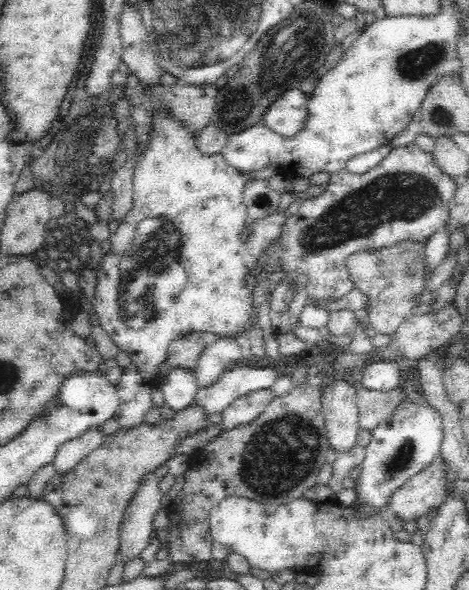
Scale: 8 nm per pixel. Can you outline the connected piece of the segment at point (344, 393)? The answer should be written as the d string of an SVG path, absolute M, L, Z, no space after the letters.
M338 381L326 389L322 414L325 418L329 448L336 456L350 452L357 444L359 411L357 389L348 381Z

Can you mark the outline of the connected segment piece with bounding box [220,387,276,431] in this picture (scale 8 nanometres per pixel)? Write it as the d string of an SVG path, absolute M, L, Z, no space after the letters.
M270 387L251 394L247 398L243 397L236 400L222 412L223 421L220 425L222 430L232 430L238 425L246 425L252 420L256 420L256 417L259 417L260 413L264 412L264 409L268 407L268 404L272 403L275 397L276 393Z

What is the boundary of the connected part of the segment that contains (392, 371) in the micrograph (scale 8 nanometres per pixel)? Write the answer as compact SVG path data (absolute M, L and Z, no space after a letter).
M374 363L362 372L360 386L377 390L389 391L403 388L404 376L396 363Z

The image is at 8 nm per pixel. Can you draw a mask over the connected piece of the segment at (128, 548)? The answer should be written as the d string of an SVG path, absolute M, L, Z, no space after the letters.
M148 475L123 516L118 538L116 563L134 560L147 547L152 537L154 516L160 511L163 493L158 488L159 479Z

